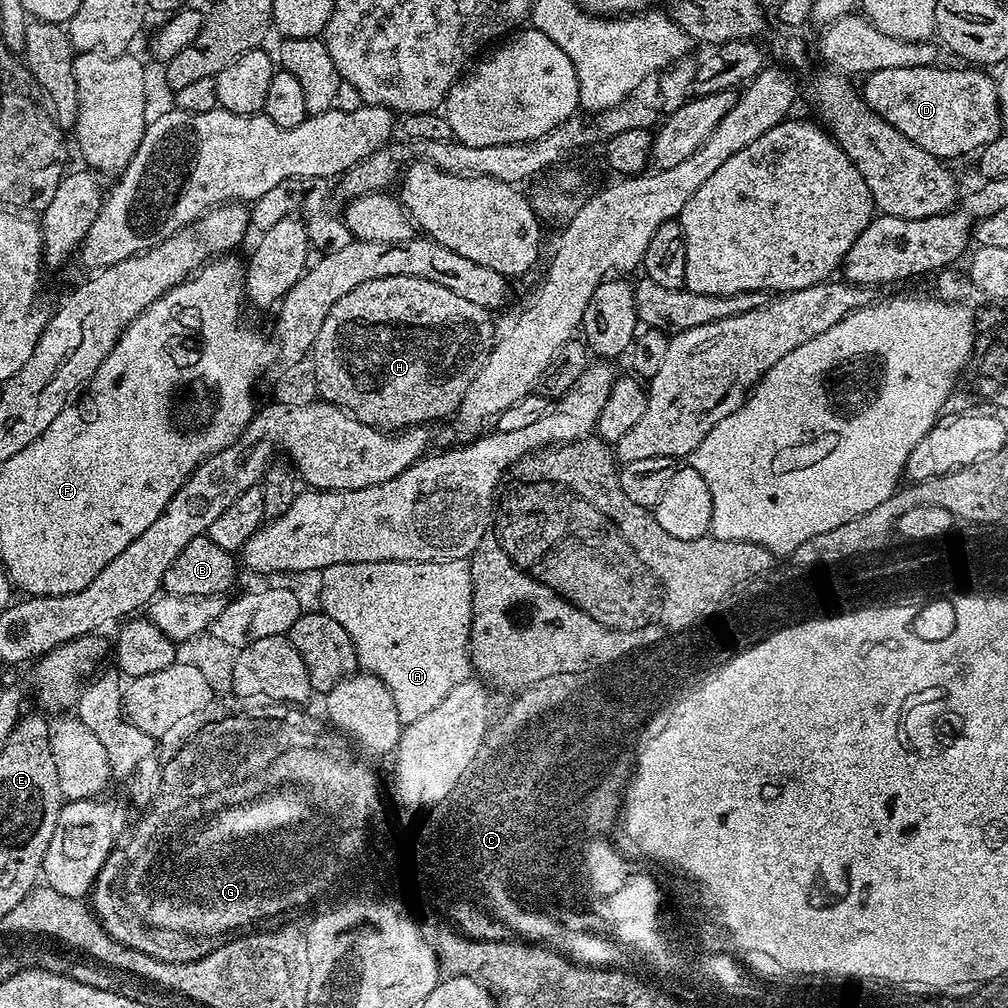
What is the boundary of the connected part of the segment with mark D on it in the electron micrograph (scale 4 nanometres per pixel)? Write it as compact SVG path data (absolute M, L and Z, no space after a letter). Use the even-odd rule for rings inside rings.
M976 66L946 69L936 67L895 68L869 72L862 80L862 99L881 119L941 162L949 162L948 160L954 159L955 156L964 156L967 152L979 153L980 149L994 142L1002 134L996 80L984 73L987 71Z

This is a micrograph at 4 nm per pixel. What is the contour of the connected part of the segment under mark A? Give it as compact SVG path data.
M410 560L354 562L353 564L335 564L323 569L319 576L319 607L327 616L334 618L334 622L338 622L338 626L342 626L342 630L346 630L346 634L350 634L350 638L354 642L357 665L365 673L379 678L388 687L390 694L394 698L394 706L405 725L413 724L415 720L422 718L422 714L430 714L430 710L434 710L442 702L442 698L446 698L446 694L450 694L450 690L454 690L454 686L458 686L463 680L469 679L470 657L468 654L468 639L472 629L472 570L465 561L447 560L437 564L413 564Z

